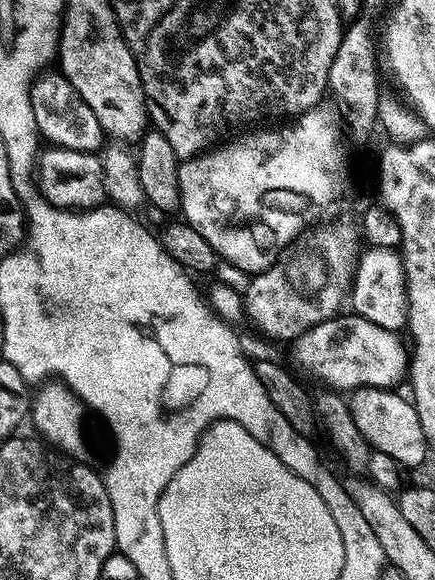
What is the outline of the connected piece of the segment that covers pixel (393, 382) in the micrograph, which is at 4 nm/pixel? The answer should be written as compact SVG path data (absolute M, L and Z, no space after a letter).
M339 315L320 323L293 342L294 361L306 373L323 381L330 391L353 391L363 387L389 389L403 384L408 373L408 349L402 346L397 332L376 327L368 319L357 315Z

